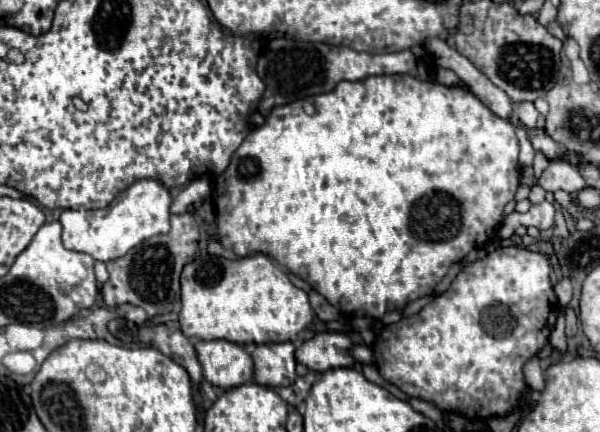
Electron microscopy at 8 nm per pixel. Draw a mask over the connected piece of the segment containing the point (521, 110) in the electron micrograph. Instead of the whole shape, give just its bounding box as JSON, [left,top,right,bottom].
[516,102,540,128]

